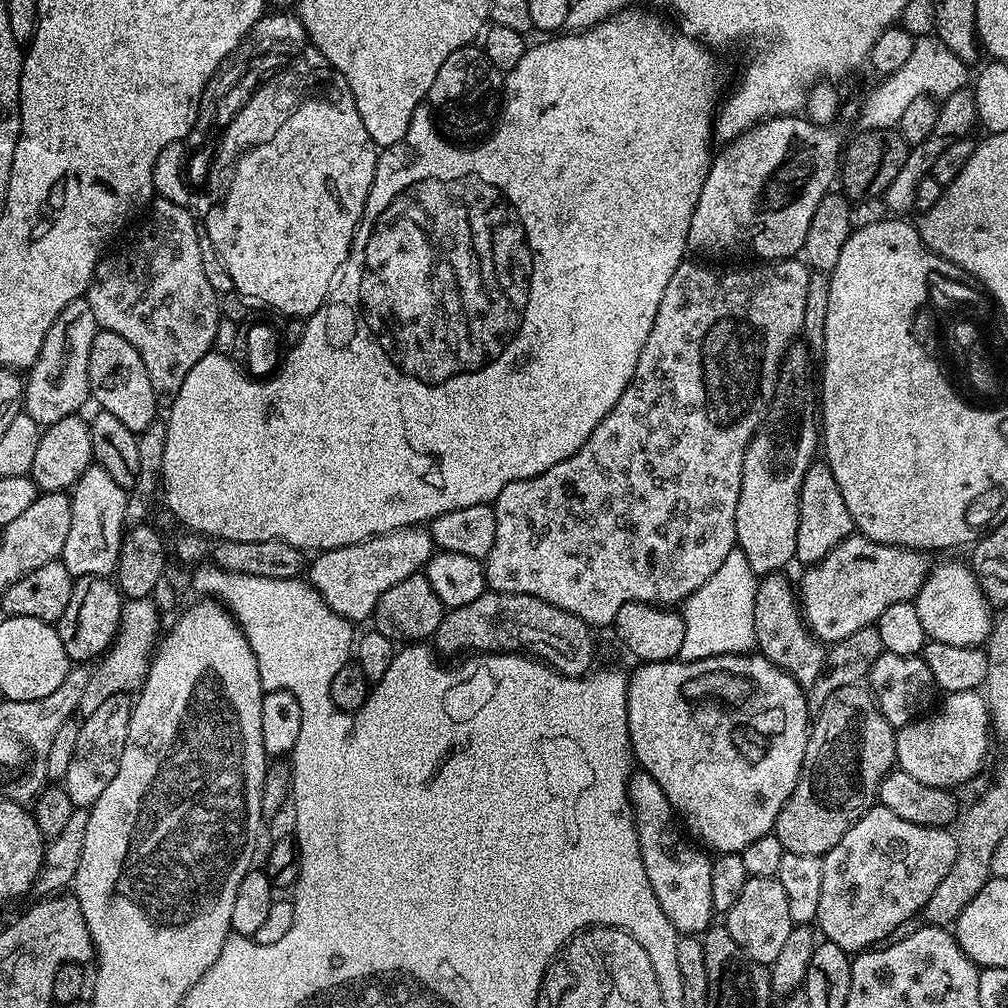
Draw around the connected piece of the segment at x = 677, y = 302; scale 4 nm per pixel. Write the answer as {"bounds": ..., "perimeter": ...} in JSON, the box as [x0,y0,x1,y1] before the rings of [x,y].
{"bounds":[483,259,810,630],"perimeter":[[[803,259],[769,260],[755,266],[757,268],[732,268],[729,272],[719,272],[704,264],[685,262],[678,266],[678,270],[674,270],[674,278],[670,278],[666,290],[662,290],[662,302],[658,302],[658,314],[654,318],[654,326],[650,326],[650,338],[646,338],[646,346],[642,346],[634,378],[626,390],[622,390],[622,398],[614,402],[610,414],[598,422],[594,434],[590,434],[590,438],[586,438],[586,442],[570,458],[558,462],[558,466],[550,466],[550,470],[534,478],[510,482],[496,496],[494,544],[483,561],[484,578],[491,591],[530,594],[542,602],[550,602],[550,606],[558,606],[582,618],[582,622],[599,630],[612,625],[622,606],[635,603],[676,606],[710,582],[722,562],[726,562],[726,554],[737,547],[736,511],[748,443],[760,431],[769,415],[770,405],[776,395],[780,366],[788,349],[801,335],[802,313],[806,311],[806,286],[810,269]]]}

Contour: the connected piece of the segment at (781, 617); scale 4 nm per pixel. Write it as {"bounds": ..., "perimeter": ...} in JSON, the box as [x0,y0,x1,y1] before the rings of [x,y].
{"bounds":[754,571,826,690],"perimeter":[[[783,571],[773,572],[771,576],[765,576],[756,585],[756,597],[754,598],[754,634],[756,635],[756,648],[759,655],[765,656],[774,666],[781,668],[786,674],[790,674],[799,682],[801,688],[807,690],[814,682],[818,682],[818,674],[824,669],[824,657],[826,648],[808,630],[804,622],[804,613],[800,606],[797,589],[784,577]]]}

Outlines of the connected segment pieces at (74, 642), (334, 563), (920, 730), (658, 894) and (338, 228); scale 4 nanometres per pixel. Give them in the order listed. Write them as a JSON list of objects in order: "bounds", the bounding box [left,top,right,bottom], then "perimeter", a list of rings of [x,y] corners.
[{"bounds":[55,576,122,662],"perimeter":[[[77,576],[72,581],[70,603],[55,625],[56,633],[66,646],[69,661],[88,662],[103,657],[120,630],[122,597],[119,588],[106,576]]]},{"bounds":[306,524,437,622],"perimeter":[[[411,524],[381,536],[372,536],[357,544],[321,551],[317,555],[320,557],[313,564],[311,561],[307,565],[306,580],[311,584],[313,590],[324,599],[326,606],[330,606],[330,610],[334,610],[334,614],[338,614],[343,620],[357,622],[356,620],[364,620],[367,616],[369,619],[376,611],[378,598],[382,598],[382,594],[386,594],[386,590],[390,590],[390,586],[398,586],[398,582],[417,575],[427,566],[428,559],[435,551],[437,551],[437,546],[432,541],[431,531],[427,527]]]},{"bounds":[895,691,992,788],"perimeter":[[[956,691],[947,693],[944,702],[931,713],[918,718],[897,729],[895,754],[897,767],[918,782],[935,788],[955,788],[972,779],[980,770],[992,743],[991,712],[988,710],[987,697],[981,691]]]},{"bounds":[628,770,714,934],"perimeter":[[[636,770],[629,775],[628,800],[632,803],[632,813],[636,819],[642,866],[646,866],[646,878],[650,878],[654,898],[658,898],[658,906],[662,906],[662,914],[670,918],[677,933],[703,934],[707,932],[714,919],[710,902],[712,860],[710,856],[707,856],[709,853],[697,847],[682,831],[678,817],[672,811],[666,794],[662,794],[662,786],[654,782],[649,772]]]},{"bounds":[206,89,377,318],"perimeter":[[[349,89],[345,90],[344,97],[341,99],[308,104],[303,111],[299,112],[299,115],[293,116],[291,123],[280,131],[280,136],[277,136],[277,140],[272,145],[260,148],[247,159],[240,159],[241,170],[237,175],[233,193],[229,195],[222,210],[208,212],[212,220],[210,221],[211,229],[206,233],[207,240],[216,247],[216,253],[222,258],[226,270],[230,270],[233,289],[249,301],[257,300],[258,303],[265,304],[266,307],[273,308],[276,312],[281,312],[281,317],[307,318],[313,316],[323,306],[324,299],[332,291],[333,283],[344,266],[344,259],[348,256],[356,227],[364,213],[370,186],[374,182],[377,159],[377,146],[370,138],[370,134],[366,134],[366,126],[362,126],[362,114],[358,114],[358,106],[354,106],[354,98]]]}]

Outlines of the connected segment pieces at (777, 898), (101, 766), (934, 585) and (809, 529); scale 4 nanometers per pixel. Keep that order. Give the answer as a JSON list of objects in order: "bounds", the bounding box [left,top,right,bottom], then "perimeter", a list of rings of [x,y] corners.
[{"bounds":[726,876,794,966],"perimeter":[[[749,876],[738,902],[726,914],[726,927],[730,938],[742,946],[750,959],[765,966],[771,966],[778,958],[786,938],[790,938],[794,923],[790,914],[790,900],[782,882],[776,876]]]},{"bounds":[62,694,133,808],"perimeter":[[[128,694],[107,698],[90,718],[80,724],[78,746],[74,750],[74,758],[70,758],[70,770],[66,770],[62,781],[64,792],[75,807],[91,808],[98,798],[102,798],[102,790],[114,782],[122,750],[126,750],[133,703],[133,697]]]},{"bounds":[914,563,994,648],"perimeter":[[[967,563],[939,564],[929,572],[922,590],[914,601],[918,610],[918,618],[922,621],[922,630],[928,640],[950,642],[950,646],[970,646],[971,648],[983,645],[992,632],[994,623],[994,608],[984,596],[980,583],[976,581],[976,573]]]},{"bounds":[795,462,853,566],"perimeter":[[[813,462],[806,470],[806,478],[802,478],[795,559],[801,560],[801,565],[815,566],[853,532],[850,510],[846,510],[846,498],[842,498],[842,490],[838,490],[838,482],[834,482],[830,466],[827,462]]]}]

